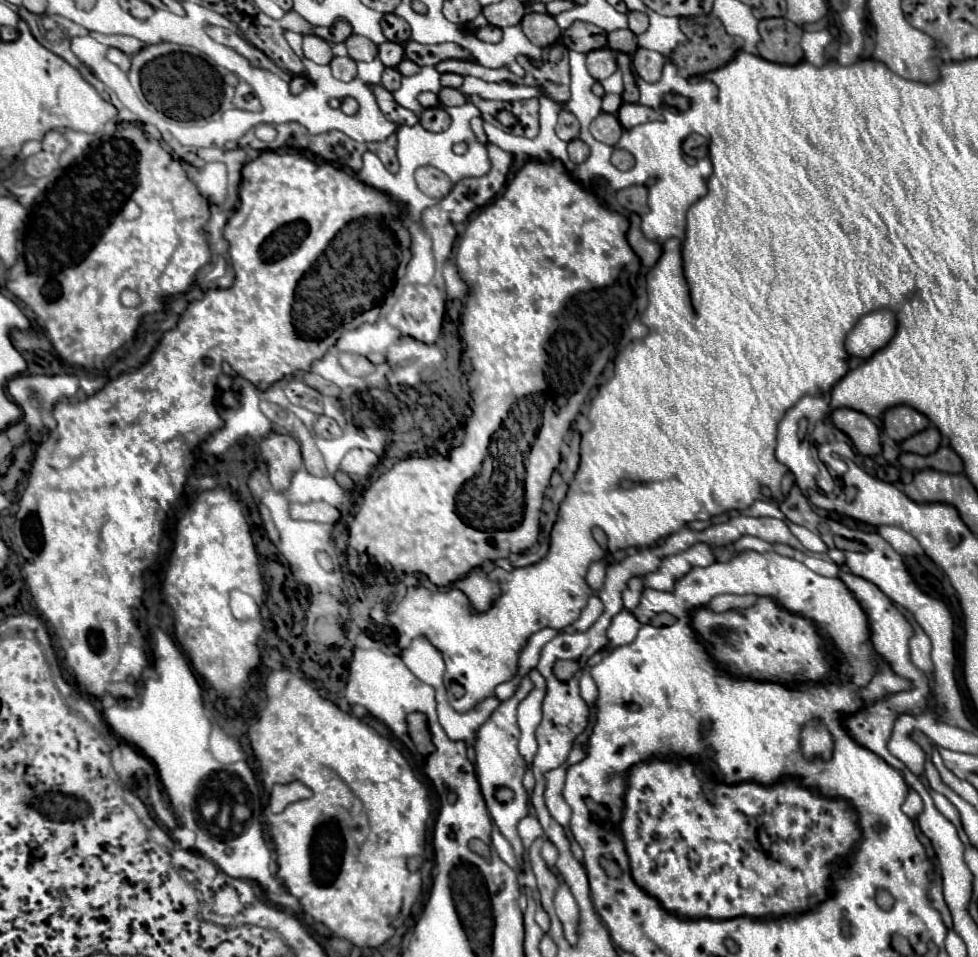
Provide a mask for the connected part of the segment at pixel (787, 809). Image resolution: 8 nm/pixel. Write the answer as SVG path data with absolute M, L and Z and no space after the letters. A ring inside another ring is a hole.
M649 760L641 762L637 766L631 768L629 778L627 778L627 792L625 792L625 812L623 812L623 820L621 820L621 836L629 854L629 862L631 862L631 874L633 880L651 896L655 896L663 908L667 908L669 912L675 912L683 918L735 918L735 916L753 916L753 918L765 918L765 916L785 916L785 914L799 914L805 912L809 908L813 908L815 904L819 904L821 900L825 900L829 896L829 884L831 884L831 872L835 868L833 860L845 860L849 856L849 852L853 850L853 846L859 842L859 826L857 826L857 814L855 810L849 806L849 802L845 800L829 800L819 796L817 792L801 786L797 780L785 780L781 784L775 786L761 786L755 782L743 782L743 784L735 784L735 786L727 786L721 782L715 784L707 784L703 780L699 780L693 772L693 766L689 760L679 760L679 762L665 762L665 760ZM757 830L767 832L767 836L771 838L771 848L769 852L765 852L757 840Z

